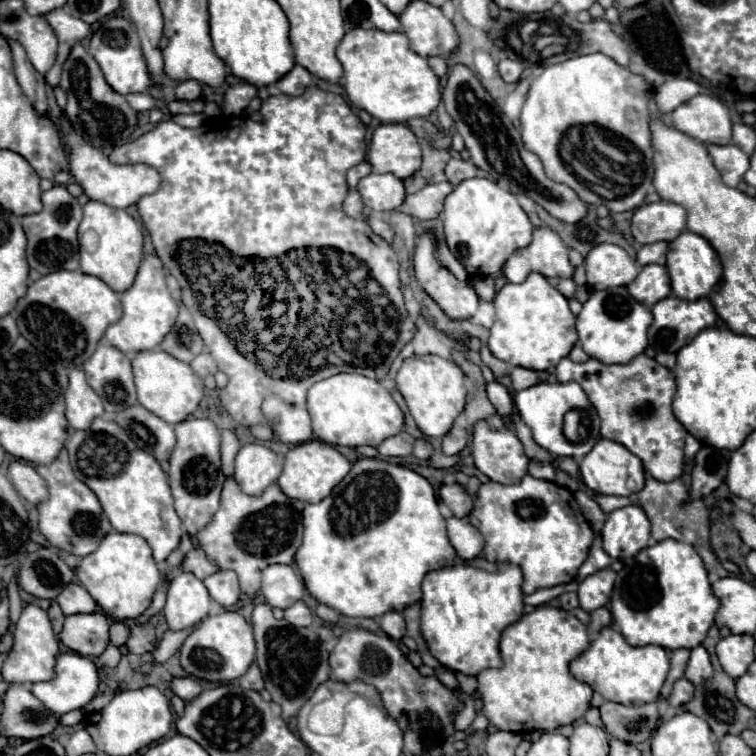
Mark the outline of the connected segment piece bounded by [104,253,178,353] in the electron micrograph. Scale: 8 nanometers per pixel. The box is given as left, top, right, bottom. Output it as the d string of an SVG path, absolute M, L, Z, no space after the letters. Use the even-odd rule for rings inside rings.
M156 253L144 255L138 275L130 289L122 293L122 319L112 323L104 337L110 341L110 345L122 349L124 353L138 353L144 349L156 349L162 343L162 337L172 329L176 315L178 315L178 303L172 299L166 277L164 277L164 265Z

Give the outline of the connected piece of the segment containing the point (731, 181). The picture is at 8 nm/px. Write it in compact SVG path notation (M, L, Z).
M706 145L706 149L710 151L722 181L728 187L736 187L748 169L748 155L736 145Z

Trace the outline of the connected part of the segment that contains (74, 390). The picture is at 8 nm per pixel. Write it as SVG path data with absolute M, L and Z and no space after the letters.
M81 368L70 371L70 385L66 391L66 419L74 429L88 429L96 417L102 417L102 399L86 385Z

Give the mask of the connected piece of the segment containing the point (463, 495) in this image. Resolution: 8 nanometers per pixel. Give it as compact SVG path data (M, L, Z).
M452 483L452 485L442 485L440 491L440 501L444 505L450 507L450 511L454 513L454 517L462 519L462 517L468 517L472 507L474 507L474 499L466 493L466 489L458 483Z

